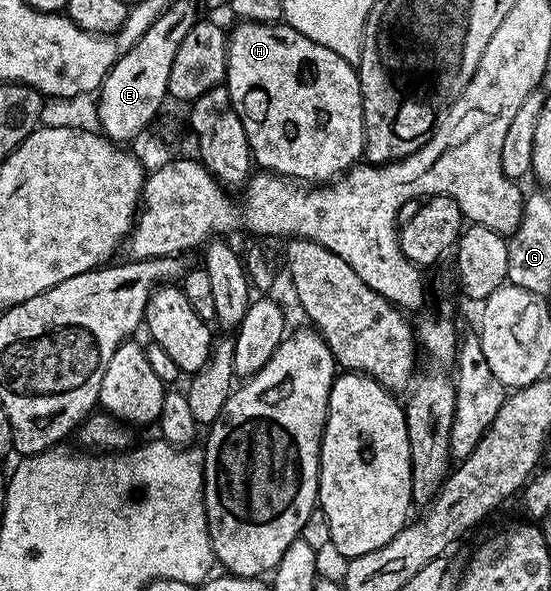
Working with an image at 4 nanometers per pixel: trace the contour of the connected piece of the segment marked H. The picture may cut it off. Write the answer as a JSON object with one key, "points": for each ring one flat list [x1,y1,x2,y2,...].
{"points":[[239,21,227,37,227,78,225,86,245,125,251,158,264,172,286,175,307,185,327,185,351,170,364,158,363,98,358,70,346,63,333,49,309,41,286,23,248,23]]}

